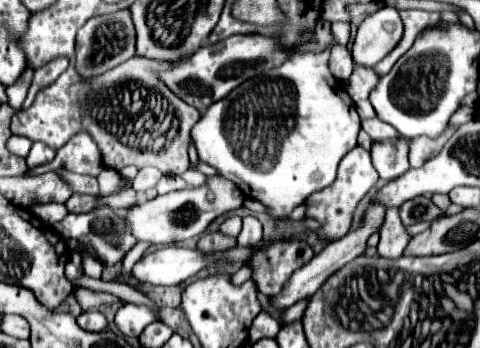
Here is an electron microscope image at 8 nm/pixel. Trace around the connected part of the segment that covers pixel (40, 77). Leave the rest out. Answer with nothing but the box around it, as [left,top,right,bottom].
[23,58,69,108]

